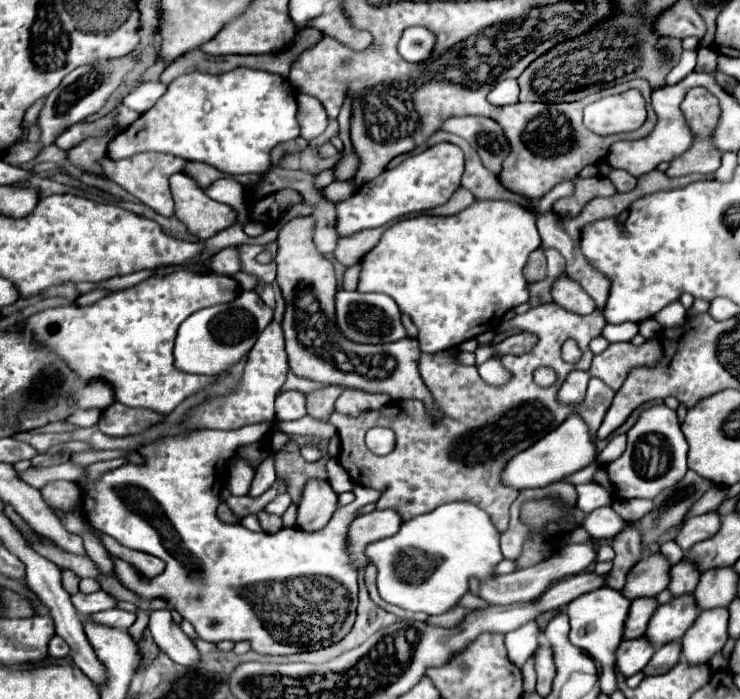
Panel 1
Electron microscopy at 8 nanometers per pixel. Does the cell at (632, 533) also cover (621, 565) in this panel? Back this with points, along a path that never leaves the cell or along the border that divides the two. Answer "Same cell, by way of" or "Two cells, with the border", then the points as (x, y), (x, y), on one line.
Same cell, by way of (633, 558)

